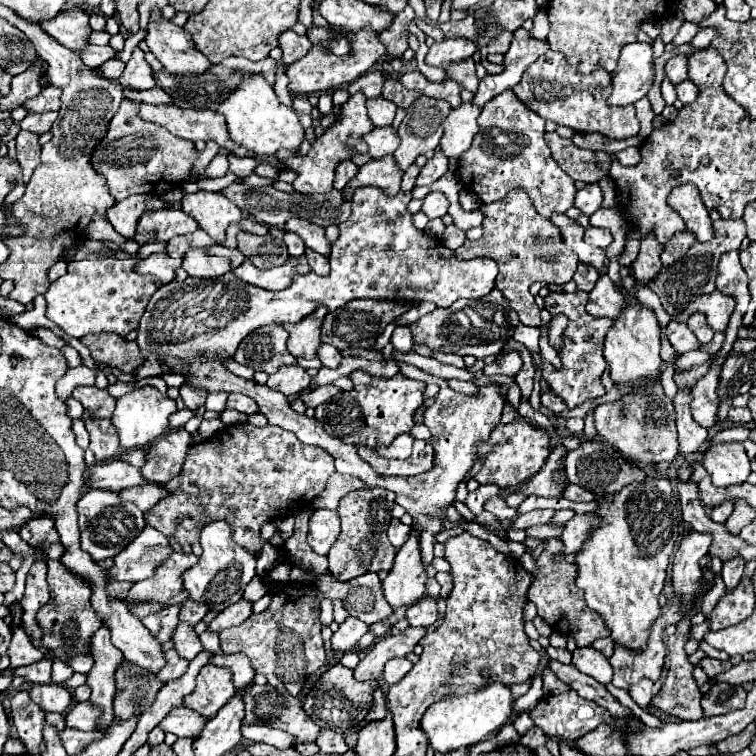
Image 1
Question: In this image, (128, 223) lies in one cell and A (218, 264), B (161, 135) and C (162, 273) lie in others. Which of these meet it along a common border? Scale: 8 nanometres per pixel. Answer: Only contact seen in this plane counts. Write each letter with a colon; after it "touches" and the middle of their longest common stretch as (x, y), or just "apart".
A: apart
B: touches (128, 197)
C: apart

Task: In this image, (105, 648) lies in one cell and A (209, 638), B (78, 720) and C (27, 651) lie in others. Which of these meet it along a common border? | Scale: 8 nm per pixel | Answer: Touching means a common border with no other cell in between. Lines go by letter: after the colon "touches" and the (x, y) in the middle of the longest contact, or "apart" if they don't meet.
A: apart
B: touches (98, 715)
C: apart

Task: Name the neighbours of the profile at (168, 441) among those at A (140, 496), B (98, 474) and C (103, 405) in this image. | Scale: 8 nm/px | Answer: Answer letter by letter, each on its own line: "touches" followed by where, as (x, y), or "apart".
A: touches (153, 484)
B: touches (141, 475)
C: apart

